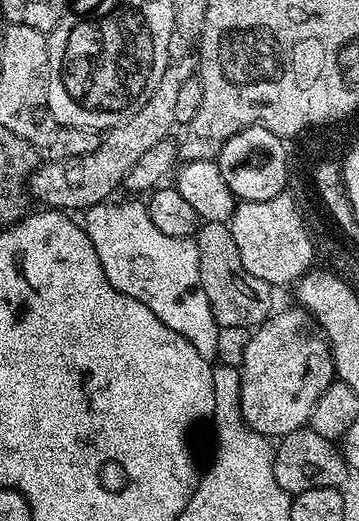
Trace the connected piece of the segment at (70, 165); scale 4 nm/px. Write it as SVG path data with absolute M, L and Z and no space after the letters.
M192 55L182 56L176 62L170 62L165 68L163 78L159 78L159 86L155 86L155 94L147 98L147 106L139 110L127 122L118 127L108 129L102 137L101 146L90 155L80 158L47 160L33 172L29 179L28 191L44 207L64 212L83 212L93 205L104 203L117 186L124 183L125 176L139 162L145 151L151 150L156 142L166 139L175 128L175 102L183 82L194 79L195 60Z

